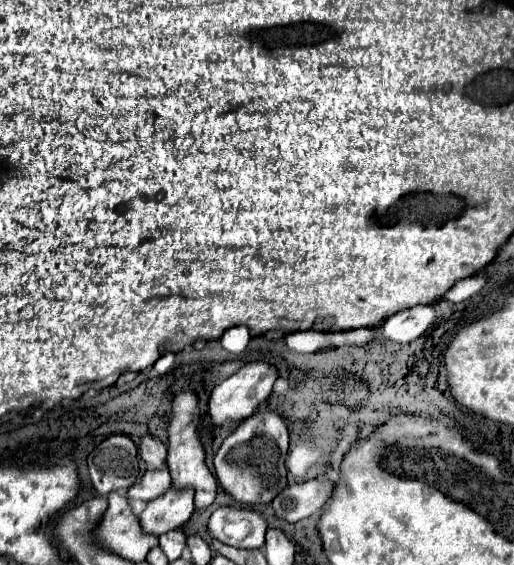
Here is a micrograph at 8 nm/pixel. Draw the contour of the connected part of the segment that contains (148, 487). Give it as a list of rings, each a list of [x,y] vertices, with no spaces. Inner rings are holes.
[[[168,467],[164,469],[148,469],[140,481],[136,481],[126,497],[128,499],[142,499],[142,501],[152,501],[164,493],[164,489],[170,489],[170,477],[168,477]]]

